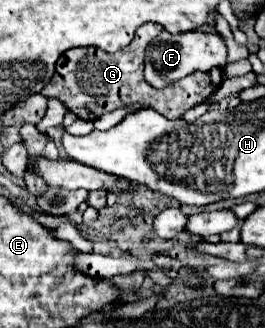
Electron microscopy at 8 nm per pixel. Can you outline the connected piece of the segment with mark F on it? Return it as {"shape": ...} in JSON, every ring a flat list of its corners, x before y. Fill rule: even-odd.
{"shape":[[161,31,145,49,145,79,153,87,163,89,171,81,183,79,193,71,211,71,213,67,223,67,225,61,227,61,227,47,217,33,191,31,191,33,173,35,173,33]]}

